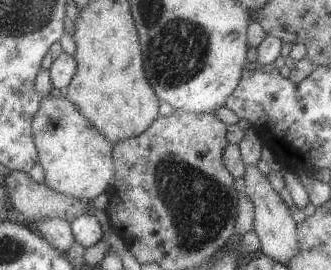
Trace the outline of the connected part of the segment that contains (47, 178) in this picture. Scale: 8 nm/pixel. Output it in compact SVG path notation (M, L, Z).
M48 94L41 97L31 120L31 131L38 164L43 168L42 182L48 188L90 202L109 188L115 173L111 155L113 144L80 114L66 96Z

